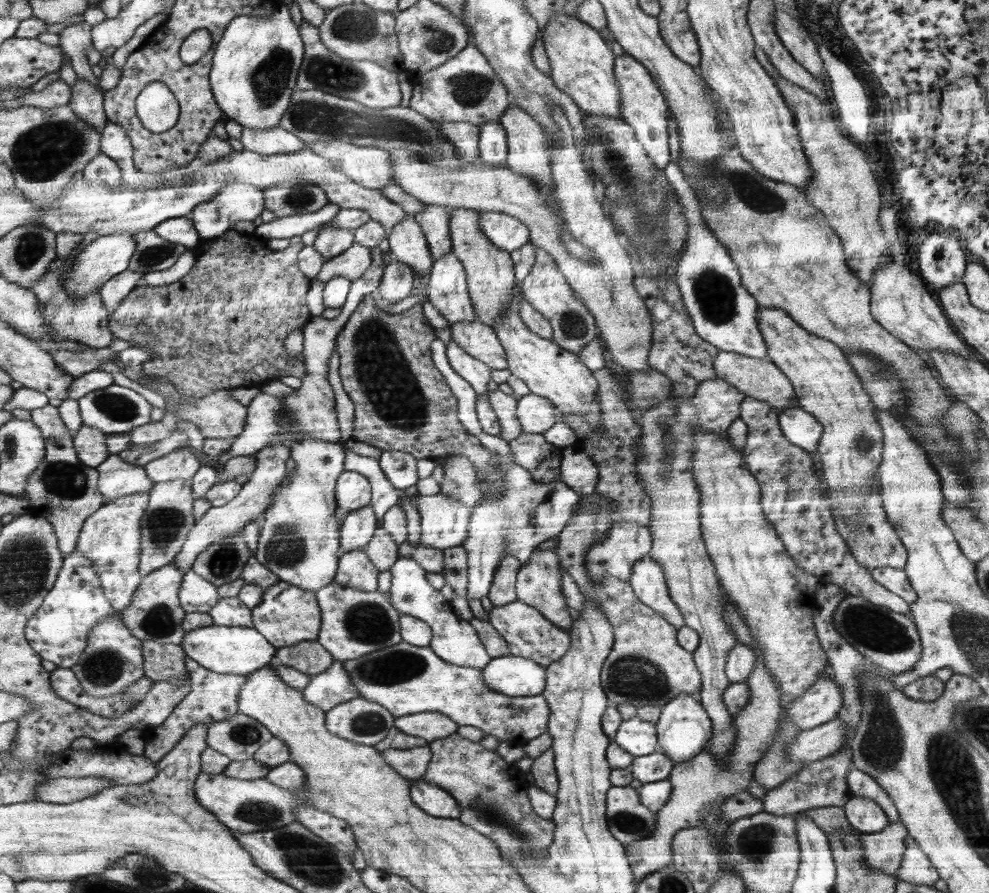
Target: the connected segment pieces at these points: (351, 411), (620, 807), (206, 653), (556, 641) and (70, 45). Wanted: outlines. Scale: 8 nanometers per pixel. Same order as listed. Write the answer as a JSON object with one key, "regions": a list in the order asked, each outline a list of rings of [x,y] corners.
{"regions":[[[[334,350],[329,358],[327,379],[335,395],[335,410],[337,411],[338,428],[341,432],[341,441],[352,438],[355,421],[355,407],[352,400],[346,395],[339,375],[339,356]]],[[[613,786],[607,794],[610,831],[625,846],[650,837],[657,826],[657,812],[644,807],[635,787]]],[[[206,626],[186,632],[179,644],[186,655],[194,659],[200,666],[218,674],[248,675],[275,660],[278,648],[272,646],[263,634],[244,626]]],[[[516,600],[510,605],[496,606],[488,612],[489,623],[500,633],[507,642],[510,655],[530,658],[534,662],[542,663],[545,667],[559,661],[566,656],[571,648],[570,631],[556,626],[536,607]]],[[[82,21],[64,28],[57,35],[59,45],[72,64],[72,69],[79,78],[87,80],[92,86],[101,88],[99,77],[94,76],[93,70],[86,59],[86,51],[93,46],[91,28],[93,26]]]]}

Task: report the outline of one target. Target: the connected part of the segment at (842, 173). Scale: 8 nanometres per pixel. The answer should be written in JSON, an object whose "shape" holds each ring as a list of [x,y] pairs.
{"shape":[[[782,74],[776,75],[776,82],[779,83],[779,90],[783,91],[784,100],[795,113],[795,123],[804,141],[807,161],[814,171],[803,193],[812,206],[824,210],[829,225],[841,238],[849,268],[870,288],[876,268],[882,267],[884,260],[888,263],[891,254],[890,241],[879,221],[882,204],[878,183],[866,164],[862,150],[858,150],[855,143],[844,134],[838,136],[838,126],[832,126],[836,124],[834,120],[824,120],[832,112],[826,104],[822,104],[817,96],[812,96],[811,91],[804,90]]]}

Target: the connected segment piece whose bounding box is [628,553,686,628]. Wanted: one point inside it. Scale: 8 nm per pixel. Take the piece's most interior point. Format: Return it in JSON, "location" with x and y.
{"location":[648,580]}

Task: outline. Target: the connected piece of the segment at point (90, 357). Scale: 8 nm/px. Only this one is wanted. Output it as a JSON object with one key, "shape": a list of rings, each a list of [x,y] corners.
{"shape":[[[106,347],[86,349],[86,351],[57,350],[50,353],[64,371],[78,378],[91,370],[97,369],[99,364],[110,360],[118,352]]]}

